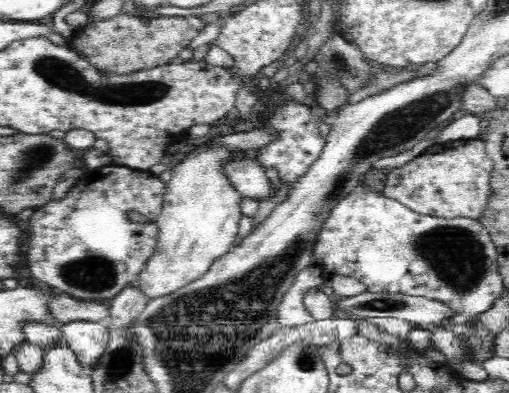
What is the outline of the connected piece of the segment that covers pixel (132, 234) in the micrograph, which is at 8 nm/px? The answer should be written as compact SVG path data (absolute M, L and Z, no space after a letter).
M112 164L96 171L88 171L77 175L76 184L68 191L68 195L66 195L64 199L60 199L60 201L51 200L44 206L38 207L28 221L30 233L32 233L30 242L31 245L27 251L24 251L24 254L32 277L48 284L58 293L66 293L74 298L80 299L80 301L110 303L112 301L111 299L115 295L118 295L124 287L135 282L137 275L141 271L144 271L144 267L146 267L148 259L150 259L150 257L152 257L152 255L156 252L156 245L159 241L158 235L160 235L160 230L158 230L158 226L155 221L158 220L158 217L160 217L160 213L163 209L166 185L167 183L152 175L152 173L148 170L134 170L133 168L127 166L117 166L116 164Z

